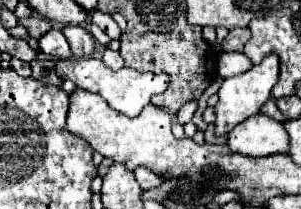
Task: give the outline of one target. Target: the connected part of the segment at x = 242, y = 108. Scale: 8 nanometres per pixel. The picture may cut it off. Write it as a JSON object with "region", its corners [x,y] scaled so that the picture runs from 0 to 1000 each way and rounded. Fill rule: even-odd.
{"region":[[[890,263],[870,282],[870,301],[844,311],[831,340],[791,359],[791,368],[757,368],[744,378],[744,397],[724,426],[724,493],[718,493],[718,646],[751,646],[757,627],[771,627],[791,589],[804,589],[811,569],[864,541],[870,502],[904,464],[897,435],[904,416],[924,397],[924,359],[930,359],[930,282],[924,263]]]}

